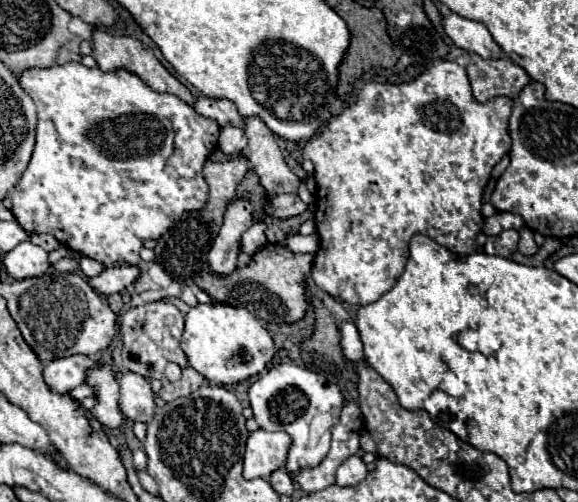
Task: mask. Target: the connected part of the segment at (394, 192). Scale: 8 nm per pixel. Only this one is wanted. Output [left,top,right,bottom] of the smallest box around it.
[304,62,512,306]

